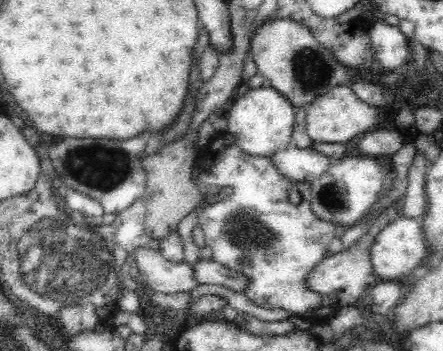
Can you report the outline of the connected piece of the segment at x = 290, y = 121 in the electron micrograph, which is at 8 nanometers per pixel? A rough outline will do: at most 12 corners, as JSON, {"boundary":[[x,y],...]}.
{"boundary":[[266,84],[231,100],[226,131],[244,153],[291,145],[296,113]]}

